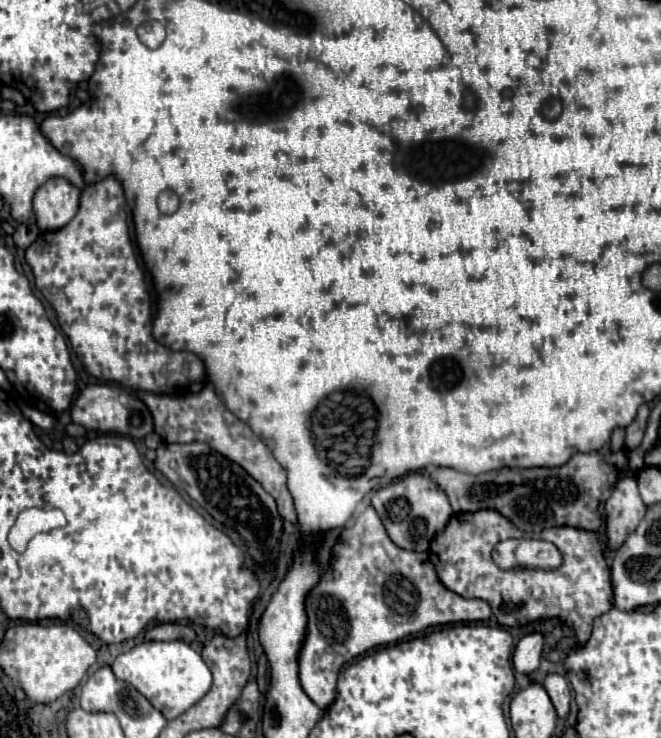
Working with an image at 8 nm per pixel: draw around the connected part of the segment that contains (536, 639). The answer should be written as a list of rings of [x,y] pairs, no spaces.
[[[529,633],[519,639],[513,649],[513,667],[519,673],[533,673],[541,665],[541,651],[543,651],[543,635]]]

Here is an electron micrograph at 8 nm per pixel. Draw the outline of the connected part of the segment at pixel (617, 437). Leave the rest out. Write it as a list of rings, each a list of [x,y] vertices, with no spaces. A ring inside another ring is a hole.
[[[617,427],[613,429],[613,435],[611,435],[611,451],[623,451],[625,449],[625,429],[623,427]]]

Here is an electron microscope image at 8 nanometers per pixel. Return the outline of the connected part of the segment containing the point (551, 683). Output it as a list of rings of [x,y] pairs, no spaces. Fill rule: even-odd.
[[[547,675],[543,687],[555,705],[557,715],[565,717],[569,713],[569,703],[571,703],[571,689],[569,689],[567,679],[561,675]]]

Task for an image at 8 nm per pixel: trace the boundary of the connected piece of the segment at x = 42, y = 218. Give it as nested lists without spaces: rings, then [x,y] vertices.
[[[63,177],[49,179],[37,189],[33,211],[41,231],[57,231],[65,227],[77,213],[81,191]]]

